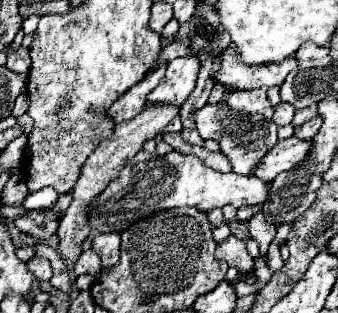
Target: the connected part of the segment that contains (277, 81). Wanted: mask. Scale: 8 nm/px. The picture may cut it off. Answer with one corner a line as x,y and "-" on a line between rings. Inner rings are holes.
228,47
222,51
222,65
212,75
214,81
226,85
228,89
258,89
258,87
274,87
282,85
286,75
298,66
295,57
284,59
282,63
260,63
260,65
244,65
236,59
234,51

